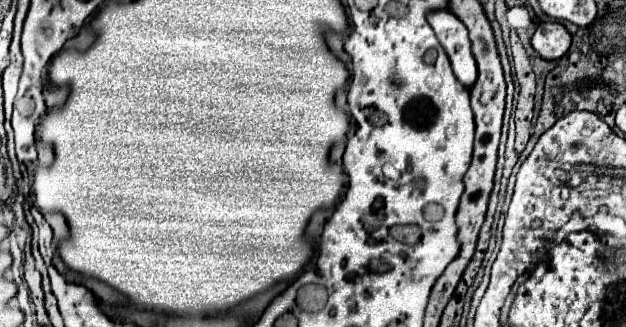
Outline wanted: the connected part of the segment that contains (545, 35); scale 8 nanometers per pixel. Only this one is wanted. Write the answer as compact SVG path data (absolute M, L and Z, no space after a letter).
M539 23L531 37L533 49L543 59L559 59L571 45L571 35L561 23Z

